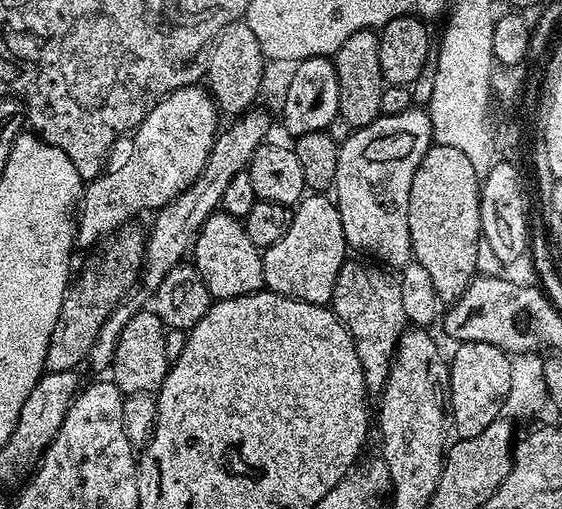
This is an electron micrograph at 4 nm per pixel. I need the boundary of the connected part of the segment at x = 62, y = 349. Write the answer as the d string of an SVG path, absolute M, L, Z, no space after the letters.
M130 222L122 224L104 241L105 253L92 253L94 256L86 262L81 277L78 280L76 277L65 292L51 342L47 346L45 372L77 370L80 369L80 364L84 365L88 361L91 346L95 346L95 338L99 338L99 330L103 330L103 322L107 322L117 305L128 297L125 295L133 287L138 287L141 263L145 260L146 241L146 229L141 229L137 222Z

